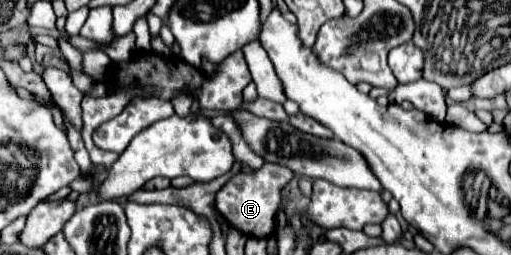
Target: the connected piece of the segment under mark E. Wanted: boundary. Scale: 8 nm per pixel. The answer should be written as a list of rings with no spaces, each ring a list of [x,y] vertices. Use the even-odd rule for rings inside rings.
[[[265,162],[259,170],[243,170],[241,174],[233,176],[217,194],[217,212],[229,222],[231,228],[239,230],[249,238],[269,238],[275,230],[275,216],[281,204],[281,190],[293,178],[293,172],[285,166],[275,166]]]

